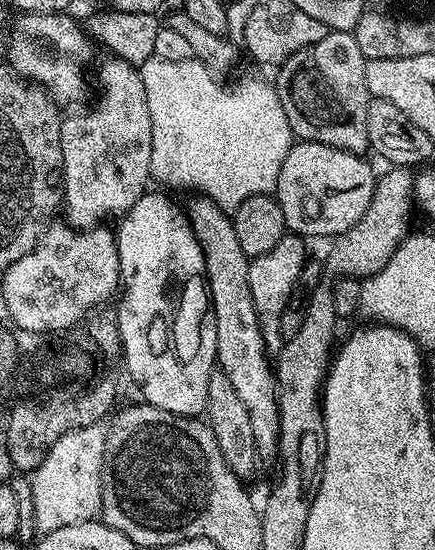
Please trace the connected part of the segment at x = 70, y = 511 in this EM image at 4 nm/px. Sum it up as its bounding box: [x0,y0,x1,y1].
[30,426,102,533]

